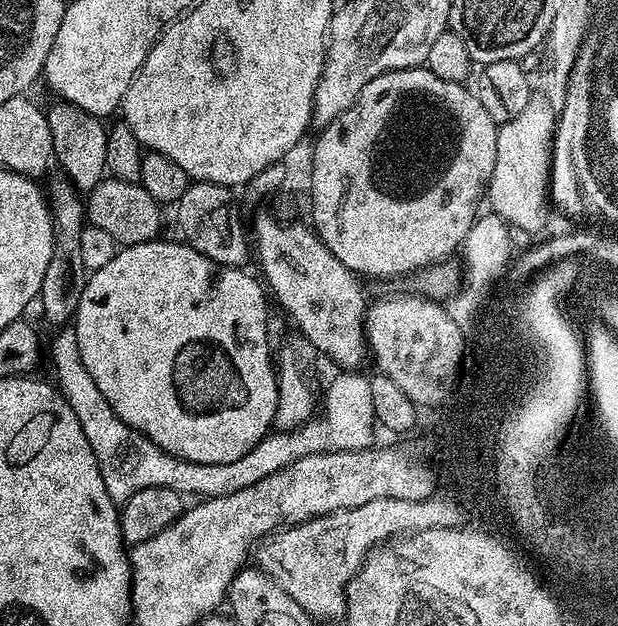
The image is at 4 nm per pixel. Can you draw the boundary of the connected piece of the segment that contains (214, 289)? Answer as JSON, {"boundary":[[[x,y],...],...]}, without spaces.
{"boundary":[[[185,241],[162,242],[138,243],[134,247],[123,246],[103,267],[98,267],[95,271],[93,268],[89,272],[84,293],[78,302],[78,310],[72,316],[76,341],[80,345],[80,357],[84,357],[84,369],[88,369],[88,377],[96,381],[96,389],[104,393],[104,401],[112,405],[116,417],[120,417],[124,425],[148,437],[160,449],[175,455],[177,459],[204,465],[220,465],[228,461],[237,461],[263,437],[271,434],[278,405],[276,363],[272,358],[272,351],[270,355],[270,315],[266,312],[267,292],[257,278],[254,280],[249,275],[249,270],[214,264],[211,259],[204,257],[204,253],[200,253]]]}

